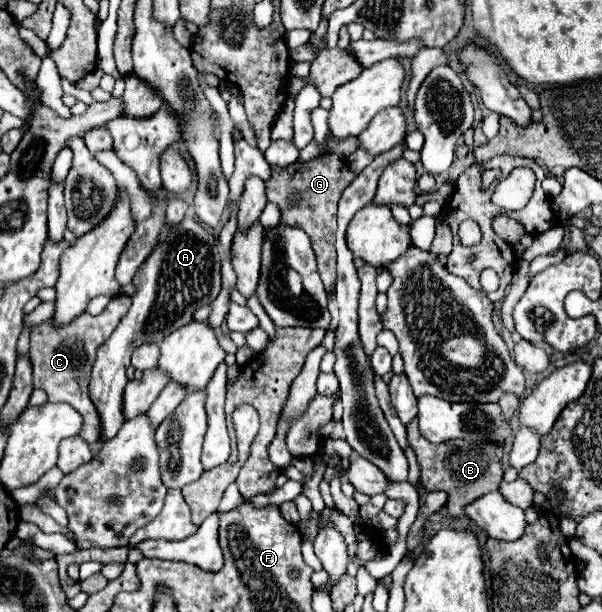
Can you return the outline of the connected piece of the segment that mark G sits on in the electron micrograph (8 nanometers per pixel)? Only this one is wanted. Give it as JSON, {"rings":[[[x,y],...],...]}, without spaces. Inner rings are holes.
{"rings":[[[325,153],[315,157],[313,161],[297,161],[295,173],[287,173],[287,169],[273,169],[273,177],[265,183],[267,185],[267,199],[277,203],[281,209],[281,219],[287,225],[301,225],[313,241],[313,251],[319,263],[319,275],[327,285],[335,285],[335,229],[337,229],[337,203],[341,199],[343,189],[355,179],[357,175],[335,155]],[[299,195],[299,201],[291,205],[289,197]]]}

